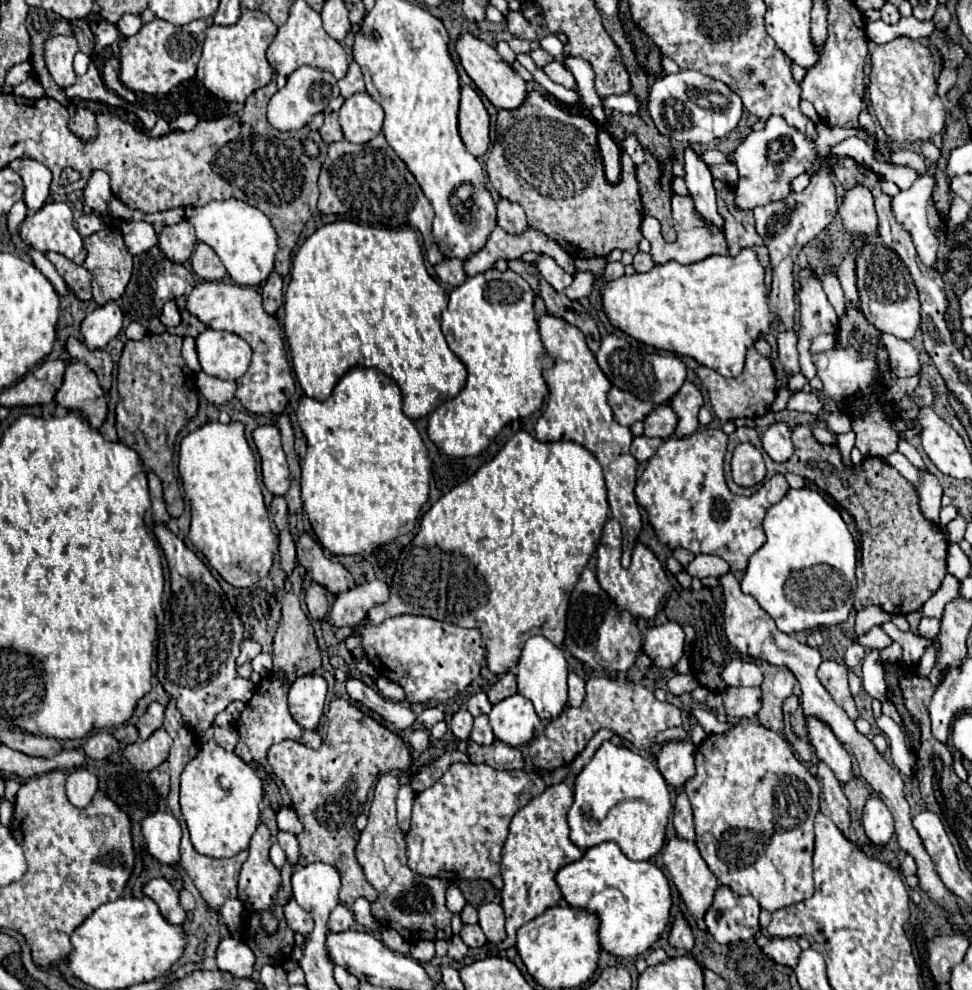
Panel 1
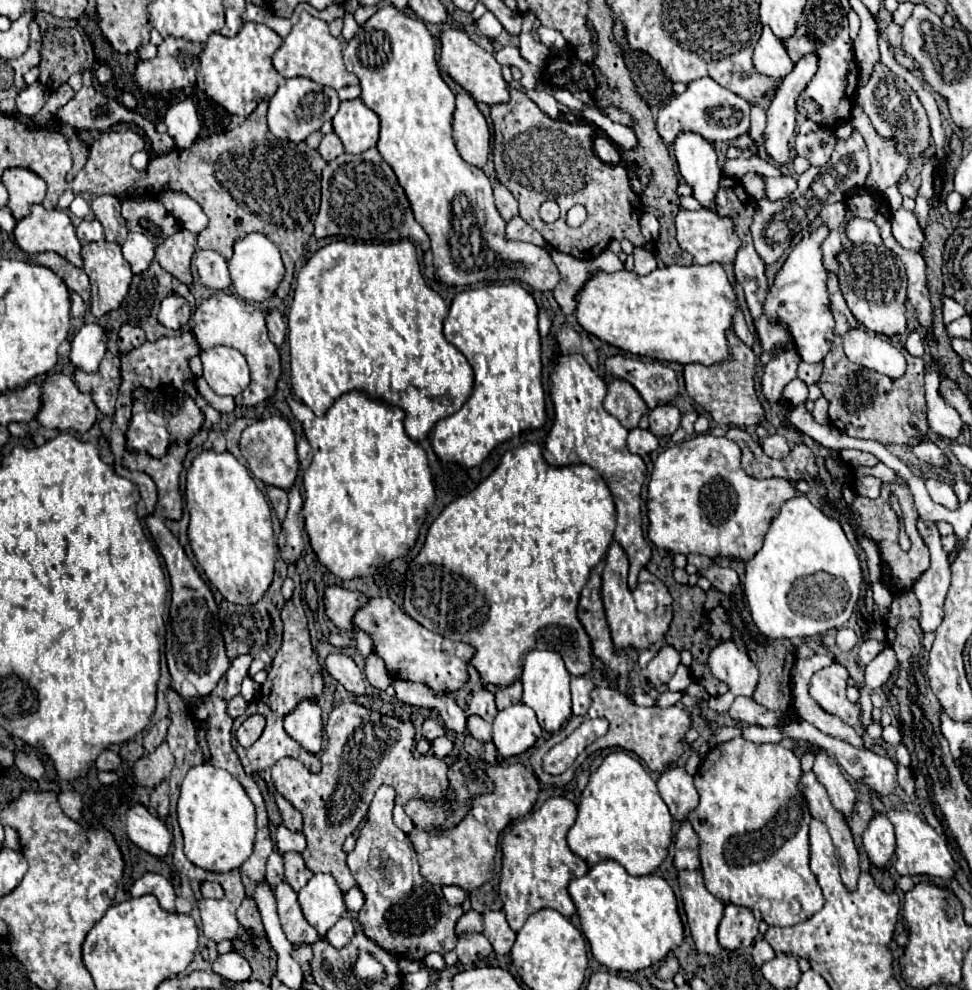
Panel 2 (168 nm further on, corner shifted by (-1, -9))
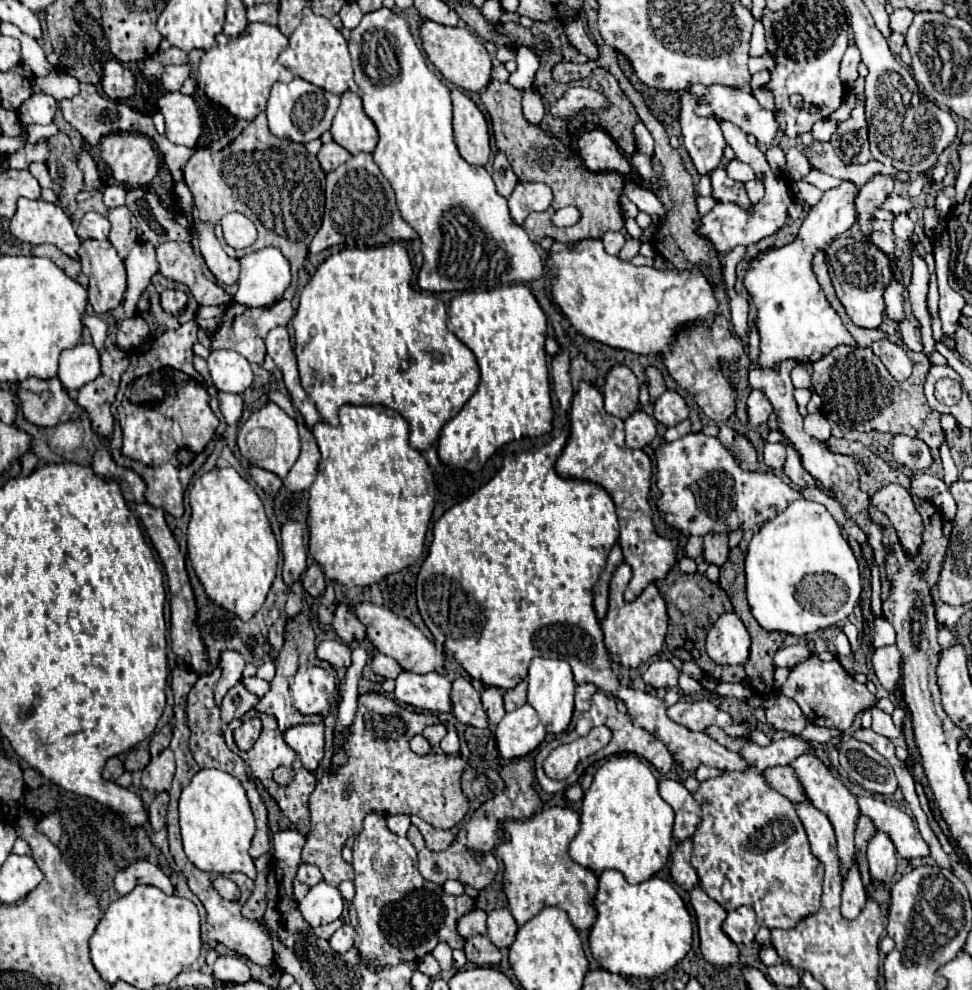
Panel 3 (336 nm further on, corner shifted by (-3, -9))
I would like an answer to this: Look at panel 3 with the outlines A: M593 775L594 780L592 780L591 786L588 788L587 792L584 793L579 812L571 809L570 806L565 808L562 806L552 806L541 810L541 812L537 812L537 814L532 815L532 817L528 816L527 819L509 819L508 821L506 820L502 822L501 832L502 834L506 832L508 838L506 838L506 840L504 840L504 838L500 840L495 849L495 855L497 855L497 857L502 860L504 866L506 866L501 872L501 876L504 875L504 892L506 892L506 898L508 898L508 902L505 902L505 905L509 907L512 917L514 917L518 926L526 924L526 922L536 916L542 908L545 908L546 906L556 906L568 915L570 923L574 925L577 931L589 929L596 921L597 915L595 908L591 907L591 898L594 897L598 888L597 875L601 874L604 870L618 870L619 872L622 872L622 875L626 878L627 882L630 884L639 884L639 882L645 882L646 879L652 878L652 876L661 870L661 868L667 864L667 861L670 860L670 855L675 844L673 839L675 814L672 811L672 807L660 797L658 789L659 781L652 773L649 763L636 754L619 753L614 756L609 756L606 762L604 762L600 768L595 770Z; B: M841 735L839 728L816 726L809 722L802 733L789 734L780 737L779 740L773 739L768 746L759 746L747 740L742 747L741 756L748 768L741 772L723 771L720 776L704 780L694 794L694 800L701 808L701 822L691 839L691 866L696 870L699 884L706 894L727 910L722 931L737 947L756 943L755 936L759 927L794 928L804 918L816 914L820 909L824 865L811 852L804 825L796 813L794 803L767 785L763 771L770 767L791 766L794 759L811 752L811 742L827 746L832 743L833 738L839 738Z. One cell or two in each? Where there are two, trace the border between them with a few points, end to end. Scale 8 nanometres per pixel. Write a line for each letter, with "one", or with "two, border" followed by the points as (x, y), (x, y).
A: two, border (579, 812), (578, 831), (568, 846), (568, 854), (577, 863), (591, 869), (596, 875)
B: two, border (727, 912), (740, 905), (749, 905), (753, 909), (756, 923), (759, 926)

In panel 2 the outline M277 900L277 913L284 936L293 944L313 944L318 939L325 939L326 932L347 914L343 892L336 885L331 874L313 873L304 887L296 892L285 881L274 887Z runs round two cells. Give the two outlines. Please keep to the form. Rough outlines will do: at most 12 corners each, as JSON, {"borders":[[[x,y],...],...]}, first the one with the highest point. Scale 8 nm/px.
{"borders":[[[331,874],[297,892],[304,918],[325,939],[347,914]],[[285,881],[274,887],[284,936],[293,944],[321,939],[308,924],[297,892]]]}

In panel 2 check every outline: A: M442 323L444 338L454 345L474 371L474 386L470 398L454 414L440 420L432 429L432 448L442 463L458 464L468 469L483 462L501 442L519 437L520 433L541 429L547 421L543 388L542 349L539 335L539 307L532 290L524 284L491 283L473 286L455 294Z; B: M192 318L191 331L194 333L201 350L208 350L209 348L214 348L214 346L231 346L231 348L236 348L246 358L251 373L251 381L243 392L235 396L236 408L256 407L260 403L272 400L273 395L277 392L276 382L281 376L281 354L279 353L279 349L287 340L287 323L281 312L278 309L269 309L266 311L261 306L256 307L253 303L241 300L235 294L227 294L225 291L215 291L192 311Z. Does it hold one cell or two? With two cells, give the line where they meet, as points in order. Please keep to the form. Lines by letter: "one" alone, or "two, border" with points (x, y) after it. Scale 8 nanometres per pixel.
A: one
B: two, border (268, 311), (266, 315), (268, 337), (278, 349)

